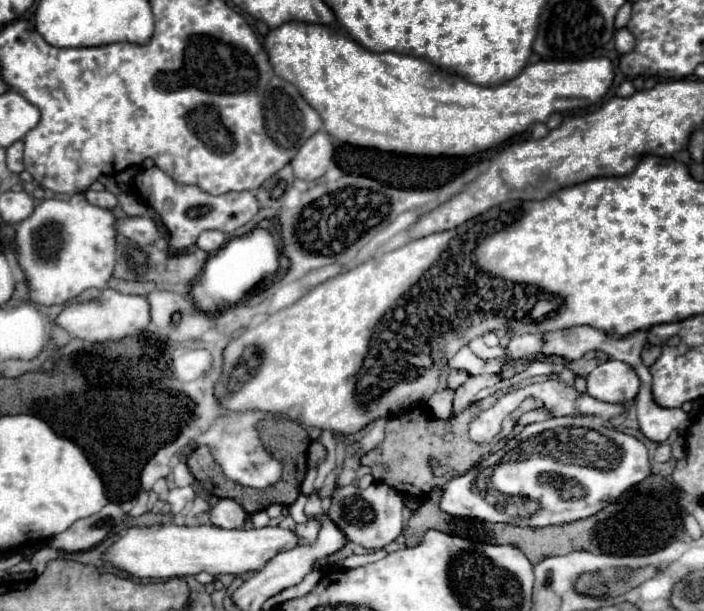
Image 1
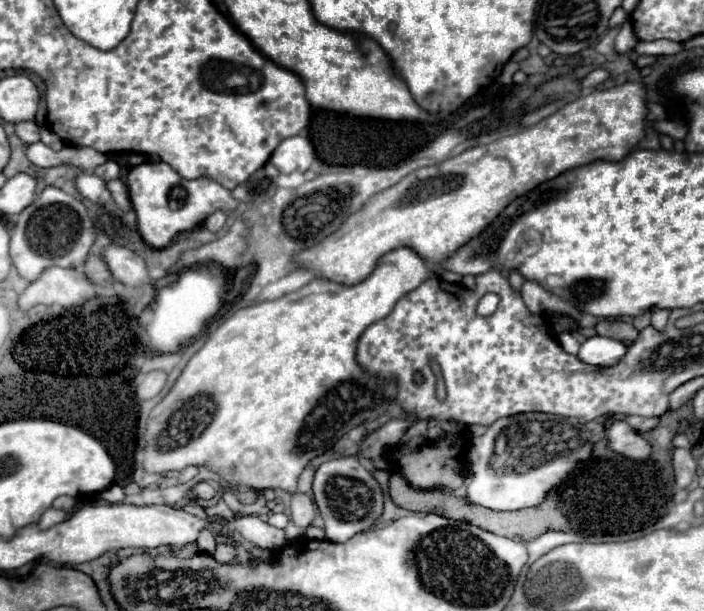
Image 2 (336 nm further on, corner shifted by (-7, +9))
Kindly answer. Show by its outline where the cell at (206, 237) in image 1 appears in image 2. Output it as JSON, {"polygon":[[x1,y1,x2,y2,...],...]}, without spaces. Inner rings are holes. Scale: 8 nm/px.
{"polygon":[[219,210,219,212,211,214,211,216,205,220,205,228,211,230,211,232,219,232,219,230,225,226,225,220,227,220,227,214]]}

